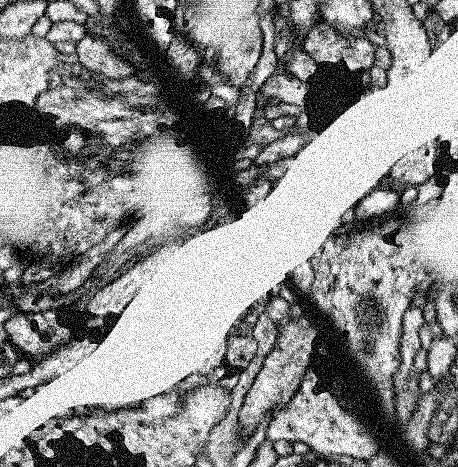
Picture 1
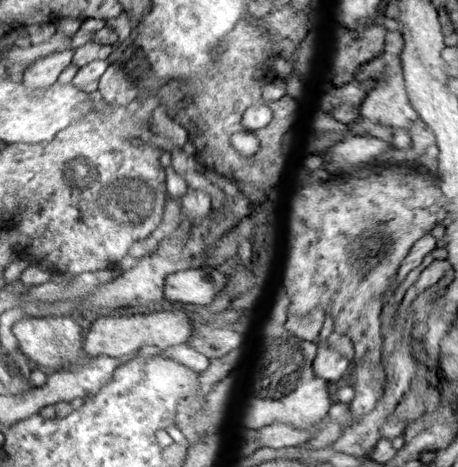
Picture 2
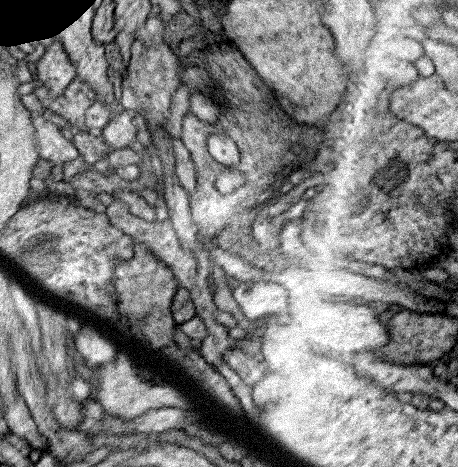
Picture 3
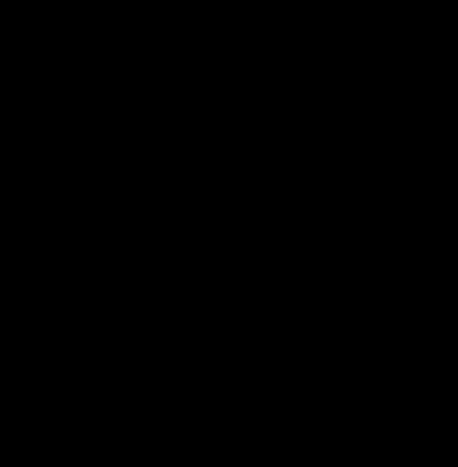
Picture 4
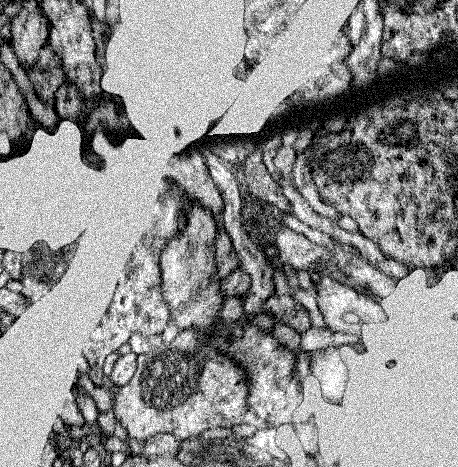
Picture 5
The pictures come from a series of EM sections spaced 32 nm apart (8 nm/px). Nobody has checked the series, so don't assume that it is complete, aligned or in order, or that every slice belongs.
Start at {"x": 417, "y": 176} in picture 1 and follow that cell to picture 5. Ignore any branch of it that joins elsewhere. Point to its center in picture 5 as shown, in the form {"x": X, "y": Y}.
{"x": 13, "y": 124}

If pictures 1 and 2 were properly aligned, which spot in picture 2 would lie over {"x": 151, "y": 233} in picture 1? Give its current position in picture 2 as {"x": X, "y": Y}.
{"x": 139, "y": 293}

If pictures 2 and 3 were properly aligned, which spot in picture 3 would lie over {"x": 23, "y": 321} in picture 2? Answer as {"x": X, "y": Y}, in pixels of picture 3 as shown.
{"x": 449, "y": 317}

